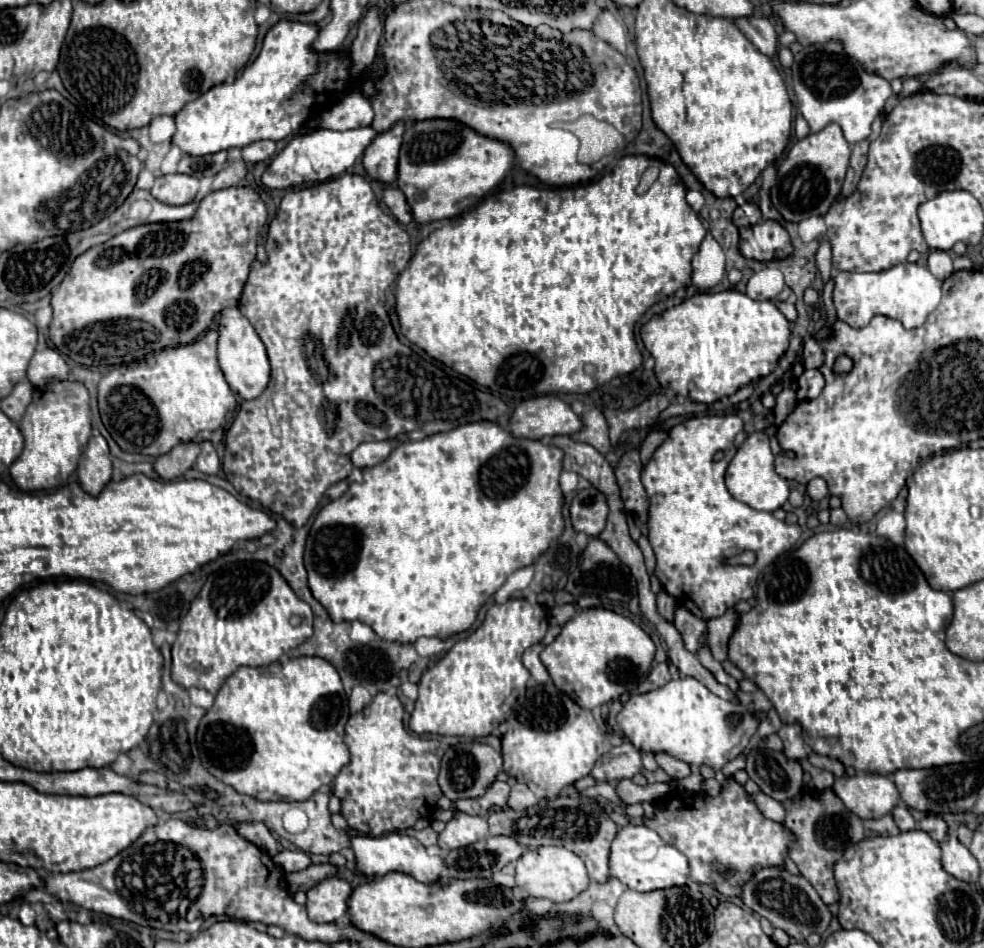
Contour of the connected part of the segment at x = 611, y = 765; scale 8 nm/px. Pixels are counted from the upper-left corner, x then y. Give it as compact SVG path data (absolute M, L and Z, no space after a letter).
M625 741L619 747L613 747L597 765L593 767L591 775L597 781L619 781L619 779L631 779L635 773L643 769L639 751Z

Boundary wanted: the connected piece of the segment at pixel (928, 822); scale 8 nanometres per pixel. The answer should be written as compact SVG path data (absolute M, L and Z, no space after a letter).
M927 815L927 817L923 817L921 819L921 829L931 837L931 839L935 839L935 841L943 841L945 839L945 835L947 835L947 823L943 821L943 817L939 817L939 815Z

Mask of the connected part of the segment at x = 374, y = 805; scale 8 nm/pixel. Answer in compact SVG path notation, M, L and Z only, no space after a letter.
M377 693L373 703L363 711L349 717L343 735L345 745L349 747L351 761L339 771L333 783L333 795L341 801L341 813L347 819L349 827L363 835L383 835L391 831L405 831L415 825L419 817L431 815L437 805L437 799L443 795L437 785L439 761L443 757L443 747L437 739L421 739L411 735L403 727L403 705L393 693Z

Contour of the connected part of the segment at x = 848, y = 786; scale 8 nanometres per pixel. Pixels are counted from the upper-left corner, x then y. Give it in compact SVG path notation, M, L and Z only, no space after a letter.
M865 773L865 775L853 775L853 777L839 777L833 783L833 791L837 797L863 819L877 819L897 805L899 793L895 783L879 773Z

